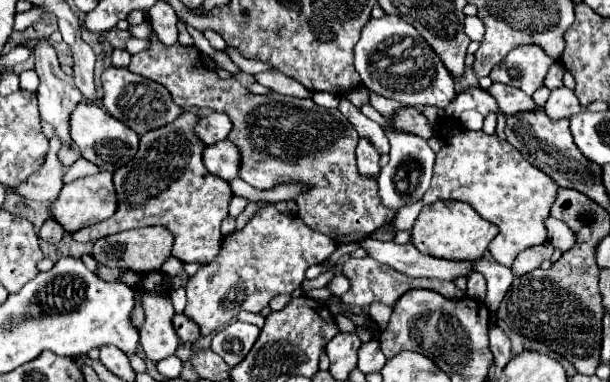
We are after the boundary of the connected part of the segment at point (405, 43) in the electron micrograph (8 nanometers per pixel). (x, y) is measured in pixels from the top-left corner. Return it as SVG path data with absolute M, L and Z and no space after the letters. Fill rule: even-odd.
M388 16L374 20L364 26L362 38L354 48L354 66L362 78L362 84L384 96L402 102L404 106L438 106L446 108L456 92L452 82L438 82L438 62L436 54L430 52L428 42L416 32L412 24L404 18Z

